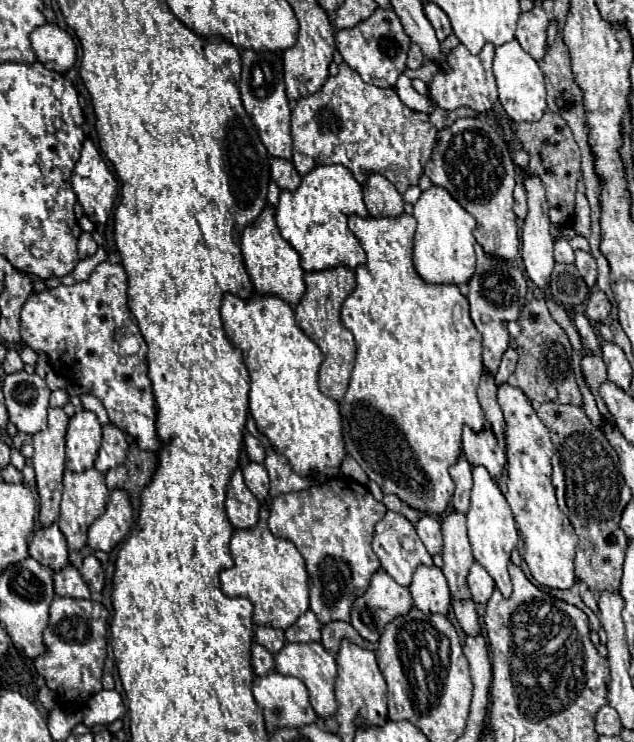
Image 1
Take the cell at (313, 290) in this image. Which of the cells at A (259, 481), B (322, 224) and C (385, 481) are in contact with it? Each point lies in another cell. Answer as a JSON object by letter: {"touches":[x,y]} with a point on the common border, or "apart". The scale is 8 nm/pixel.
{"A":"apart","B":{"touches":[331,267]},"C":{"touches":[351,333]}}

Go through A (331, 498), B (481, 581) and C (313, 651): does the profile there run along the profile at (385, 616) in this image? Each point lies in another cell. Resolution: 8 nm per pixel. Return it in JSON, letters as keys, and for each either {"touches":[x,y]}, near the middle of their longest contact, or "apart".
{"A":{"touches":[362,594]},"B":"apart","C":"apart"}

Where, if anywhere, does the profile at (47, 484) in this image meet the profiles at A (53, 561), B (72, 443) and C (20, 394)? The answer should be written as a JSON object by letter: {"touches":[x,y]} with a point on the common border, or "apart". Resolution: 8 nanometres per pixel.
{"A":{"touches":[47,527]},"B":{"touches":[64,443]},"C":{"touches":[46,423]}}

